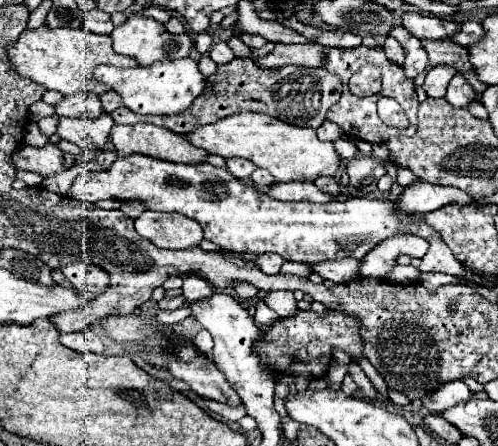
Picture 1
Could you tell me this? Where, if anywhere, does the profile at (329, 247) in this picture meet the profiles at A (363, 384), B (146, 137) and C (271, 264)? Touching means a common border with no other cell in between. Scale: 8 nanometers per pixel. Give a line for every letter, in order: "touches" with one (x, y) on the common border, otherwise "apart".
A: apart
B: touches (160, 159)
C: touches (274, 253)

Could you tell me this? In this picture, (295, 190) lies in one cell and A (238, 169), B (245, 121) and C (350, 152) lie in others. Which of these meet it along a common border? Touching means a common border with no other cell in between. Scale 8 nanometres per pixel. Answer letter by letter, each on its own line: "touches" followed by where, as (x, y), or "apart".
A: apart
B: touches (294, 180)
C: apart

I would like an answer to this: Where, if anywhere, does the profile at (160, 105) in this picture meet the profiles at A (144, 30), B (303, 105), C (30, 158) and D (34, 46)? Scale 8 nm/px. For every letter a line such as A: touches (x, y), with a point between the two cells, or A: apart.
A: touches (164, 60)
B: touches (167, 114)
C: apart
D: touches (110, 65)

